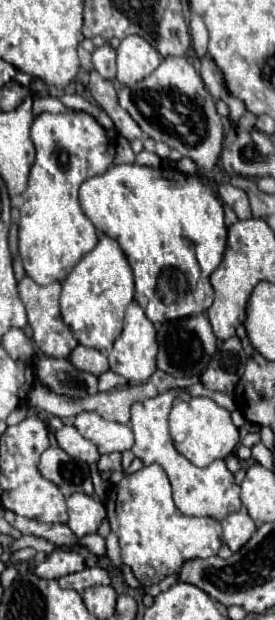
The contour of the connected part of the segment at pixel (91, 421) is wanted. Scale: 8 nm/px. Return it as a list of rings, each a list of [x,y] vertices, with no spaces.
[[[83,411],[75,415],[73,425],[77,431],[93,441],[99,453],[113,453],[113,451],[127,451],[133,447],[133,431],[129,425],[121,425],[115,421],[105,421],[97,413]]]

